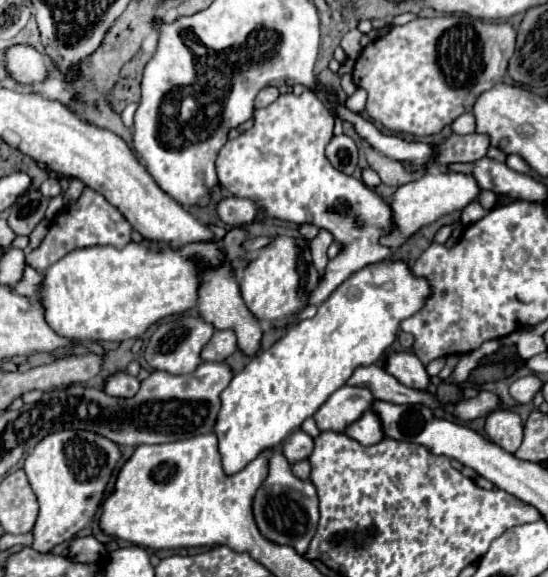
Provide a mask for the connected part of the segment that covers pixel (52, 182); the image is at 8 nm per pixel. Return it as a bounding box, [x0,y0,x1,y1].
[40,177,62,199]

